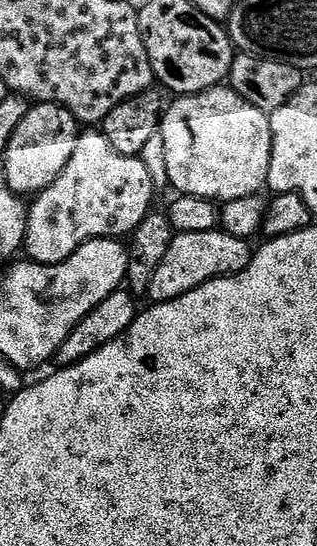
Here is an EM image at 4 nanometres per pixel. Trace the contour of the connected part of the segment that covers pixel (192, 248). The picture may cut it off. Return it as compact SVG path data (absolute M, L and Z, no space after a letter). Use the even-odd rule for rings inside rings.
M225 231L213 233L178 233L170 244L170 250L162 266L154 272L152 294L155 302L162 303L185 298L200 289L219 281L221 277L237 277L246 272L251 260L246 254L252 251L249 240L234 237Z

